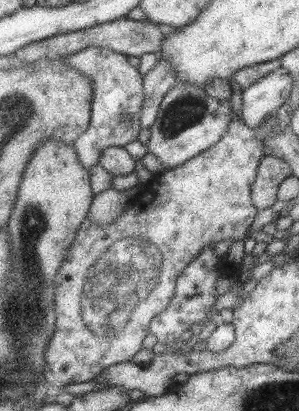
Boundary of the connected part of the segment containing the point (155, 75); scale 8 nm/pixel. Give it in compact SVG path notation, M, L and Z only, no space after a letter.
M161 57L157 64L147 74L144 74L143 110L141 113L141 128L151 128L156 121L161 101L179 80L172 69L171 61Z

